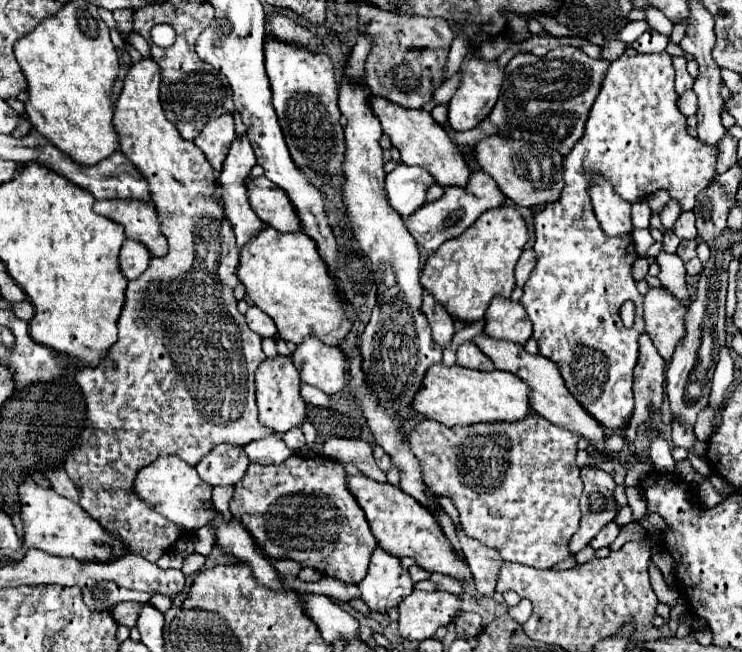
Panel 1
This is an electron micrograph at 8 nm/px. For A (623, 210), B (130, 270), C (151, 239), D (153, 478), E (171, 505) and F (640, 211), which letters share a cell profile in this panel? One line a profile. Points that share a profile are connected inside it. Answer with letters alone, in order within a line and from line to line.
A
B
C
D E
F

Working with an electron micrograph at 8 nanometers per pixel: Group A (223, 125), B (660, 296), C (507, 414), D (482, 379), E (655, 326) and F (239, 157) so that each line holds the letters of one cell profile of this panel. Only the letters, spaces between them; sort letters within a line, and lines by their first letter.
A
B E
C D
F

